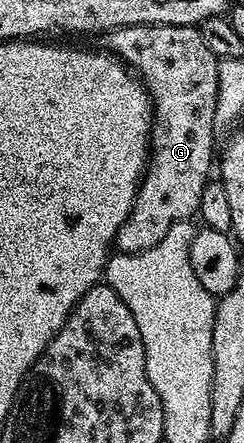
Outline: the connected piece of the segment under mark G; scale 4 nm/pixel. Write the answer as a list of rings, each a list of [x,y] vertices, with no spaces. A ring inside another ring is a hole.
[[[129,25],[123,29],[111,29],[108,33],[110,45],[109,52],[113,53],[119,61],[125,63],[140,78],[146,87],[147,93],[150,94],[150,104],[154,107],[154,123],[150,127],[150,156],[145,173],[142,175],[142,181],[138,185],[138,195],[134,198],[134,206],[128,215],[128,219],[124,219],[124,223],[118,228],[118,234],[114,240],[114,245],[124,253],[139,253],[140,251],[148,251],[148,247],[156,247],[156,243],[160,243],[160,239],[164,239],[164,235],[168,235],[168,227],[172,227],[181,221],[190,221],[195,216],[200,207],[200,195],[204,191],[208,178],[211,176],[210,164],[216,161],[216,145],[214,149],[214,137],[216,138],[216,130],[214,128],[214,116],[216,115],[216,87],[218,86],[218,62],[212,51],[205,46],[201,32],[193,25]]]

